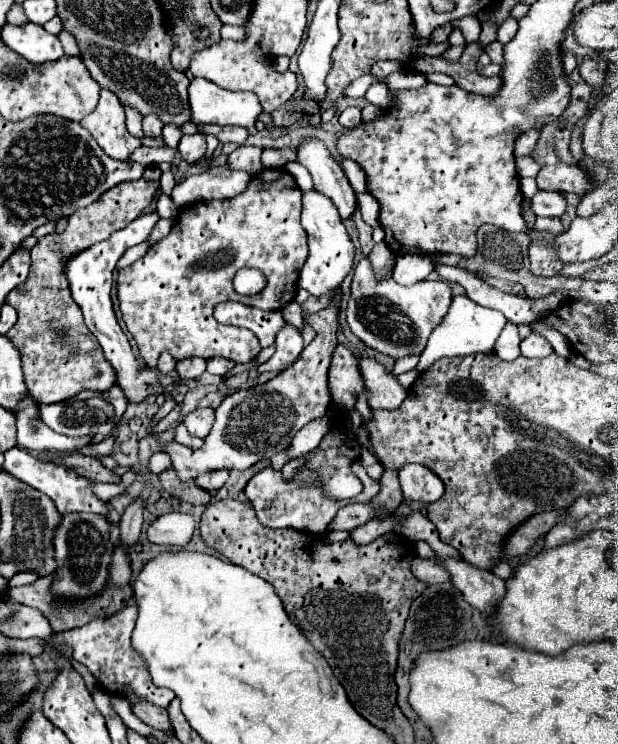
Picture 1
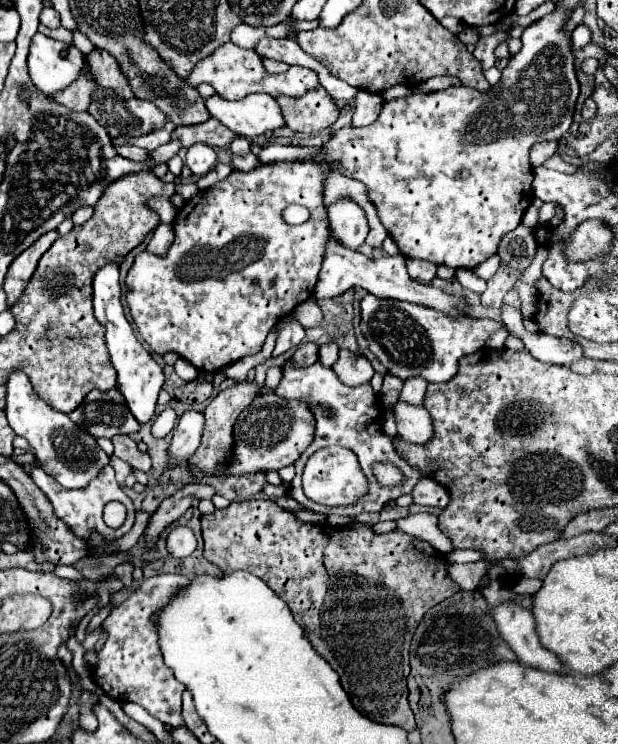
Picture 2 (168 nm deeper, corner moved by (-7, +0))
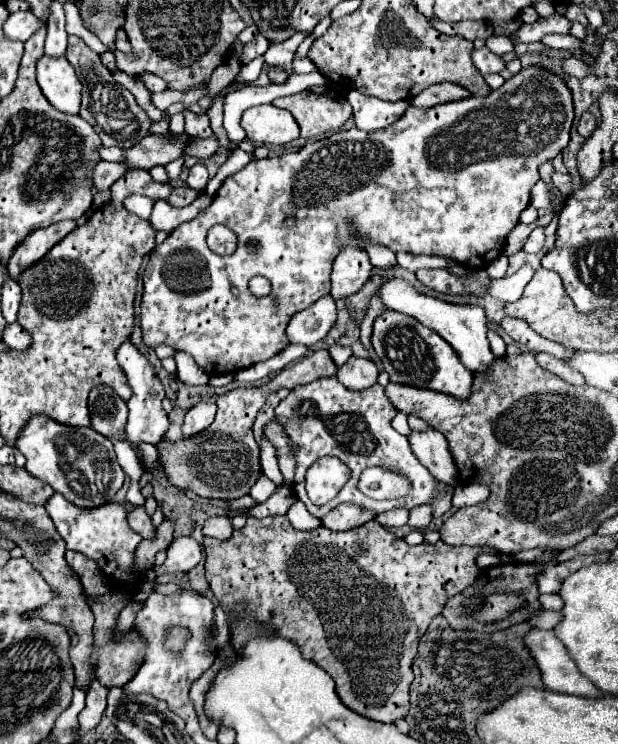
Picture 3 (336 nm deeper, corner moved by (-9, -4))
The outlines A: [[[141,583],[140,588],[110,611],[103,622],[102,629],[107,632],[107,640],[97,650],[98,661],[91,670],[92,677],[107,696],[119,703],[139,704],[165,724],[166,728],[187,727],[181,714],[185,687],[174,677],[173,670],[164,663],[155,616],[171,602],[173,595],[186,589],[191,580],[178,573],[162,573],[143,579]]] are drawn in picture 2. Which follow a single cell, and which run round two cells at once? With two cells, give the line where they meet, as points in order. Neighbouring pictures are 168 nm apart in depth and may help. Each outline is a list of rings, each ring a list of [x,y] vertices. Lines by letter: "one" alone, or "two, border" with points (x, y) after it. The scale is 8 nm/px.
A: one

